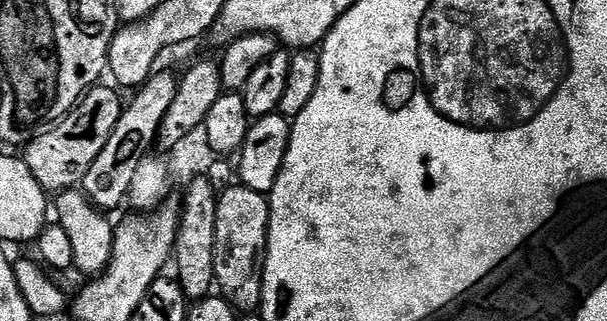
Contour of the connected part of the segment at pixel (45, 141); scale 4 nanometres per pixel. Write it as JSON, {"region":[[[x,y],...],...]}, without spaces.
{"region":[[[105,86],[90,87],[60,123],[52,124],[25,144],[24,161],[46,193],[67,192],[84,184],[87,169],[103,153],[103,145],[107,145],[107,137],[111,137],[123,110],[123,99]]]}

